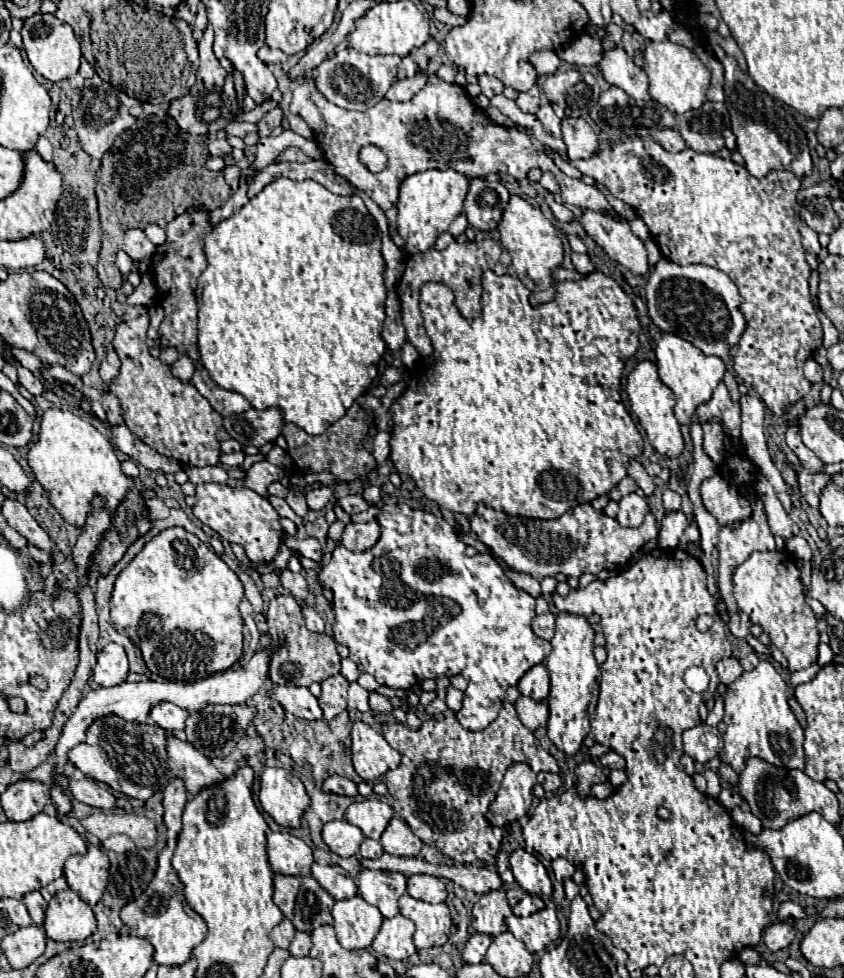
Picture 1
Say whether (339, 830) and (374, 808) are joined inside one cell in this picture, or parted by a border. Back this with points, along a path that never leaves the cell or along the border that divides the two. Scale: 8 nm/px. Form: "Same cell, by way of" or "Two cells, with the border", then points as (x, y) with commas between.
Two cells, with the border (345, 818), (350, 823), (352, 823), (352, 825), (356, 825), (356, 827), (359, 827), (362, 830), (362, 833), (365, 835), (365, 838)

